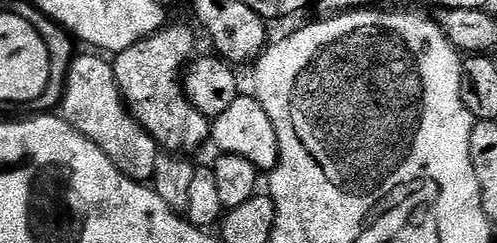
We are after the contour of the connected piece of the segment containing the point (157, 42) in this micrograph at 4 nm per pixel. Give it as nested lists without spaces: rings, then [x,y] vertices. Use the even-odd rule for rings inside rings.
[[[168,23],[159,32],[113,56],[115,81],[127,109],[167,154],[192,154],[211,138],[212,121],[189,102],[187,91],[183,89],[185,69],[195,48],[196,29],[192,28],[187,24]]]

